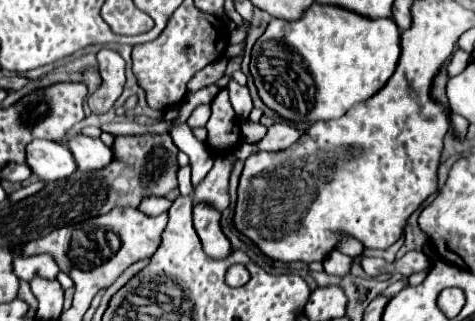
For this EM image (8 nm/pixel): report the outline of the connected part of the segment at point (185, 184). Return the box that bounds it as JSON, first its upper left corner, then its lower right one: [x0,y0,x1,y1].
[179,166,191,196]

